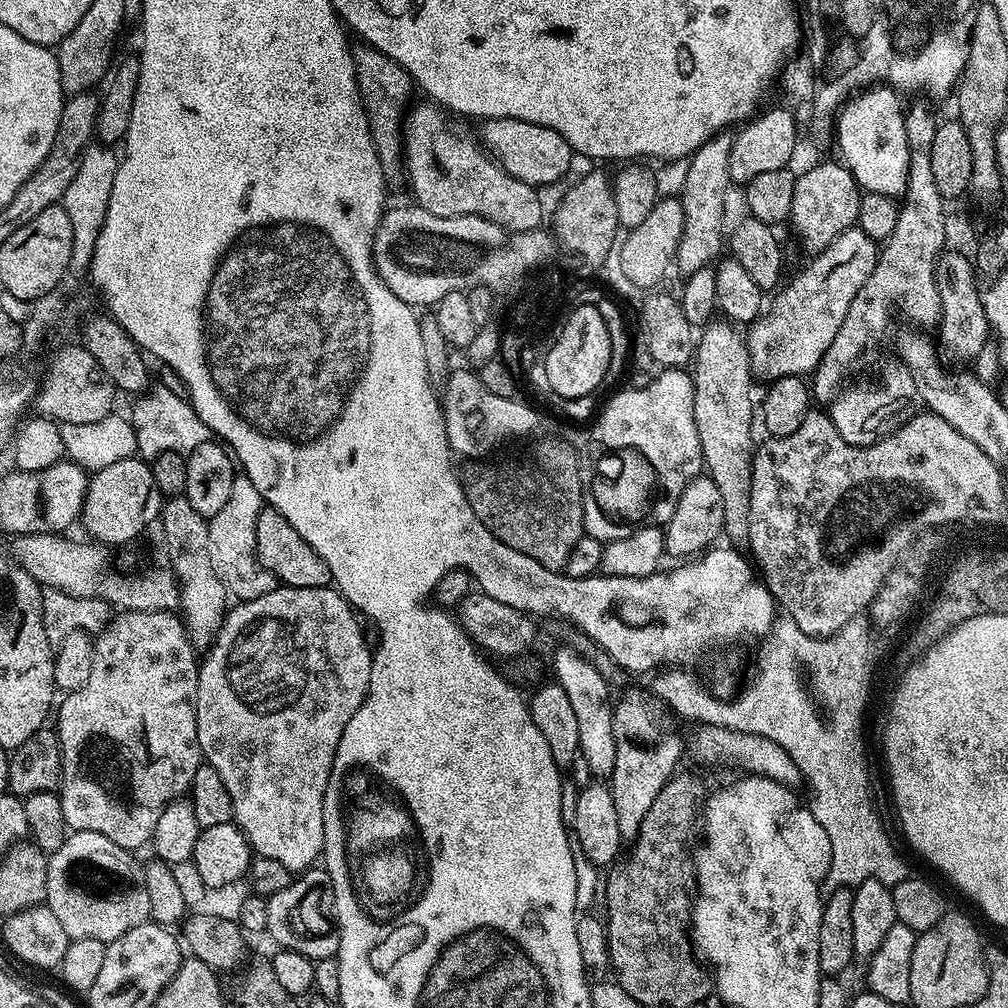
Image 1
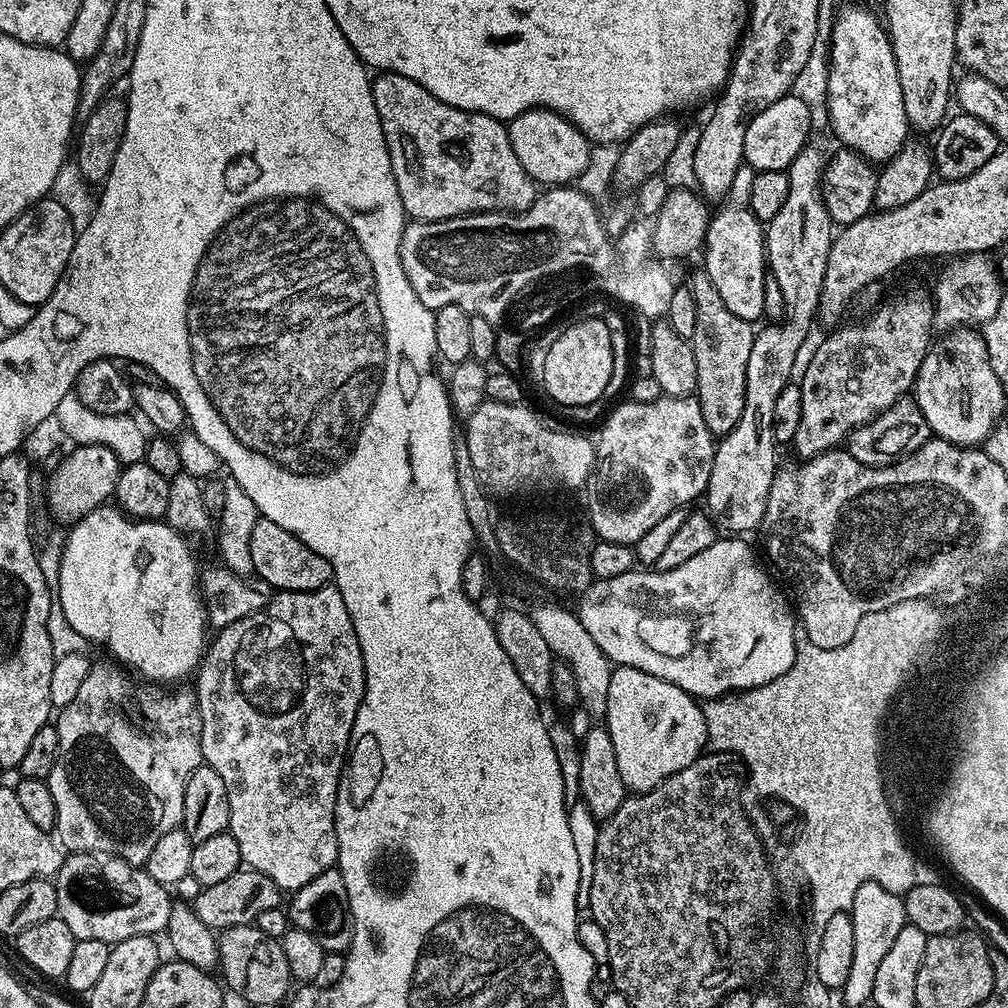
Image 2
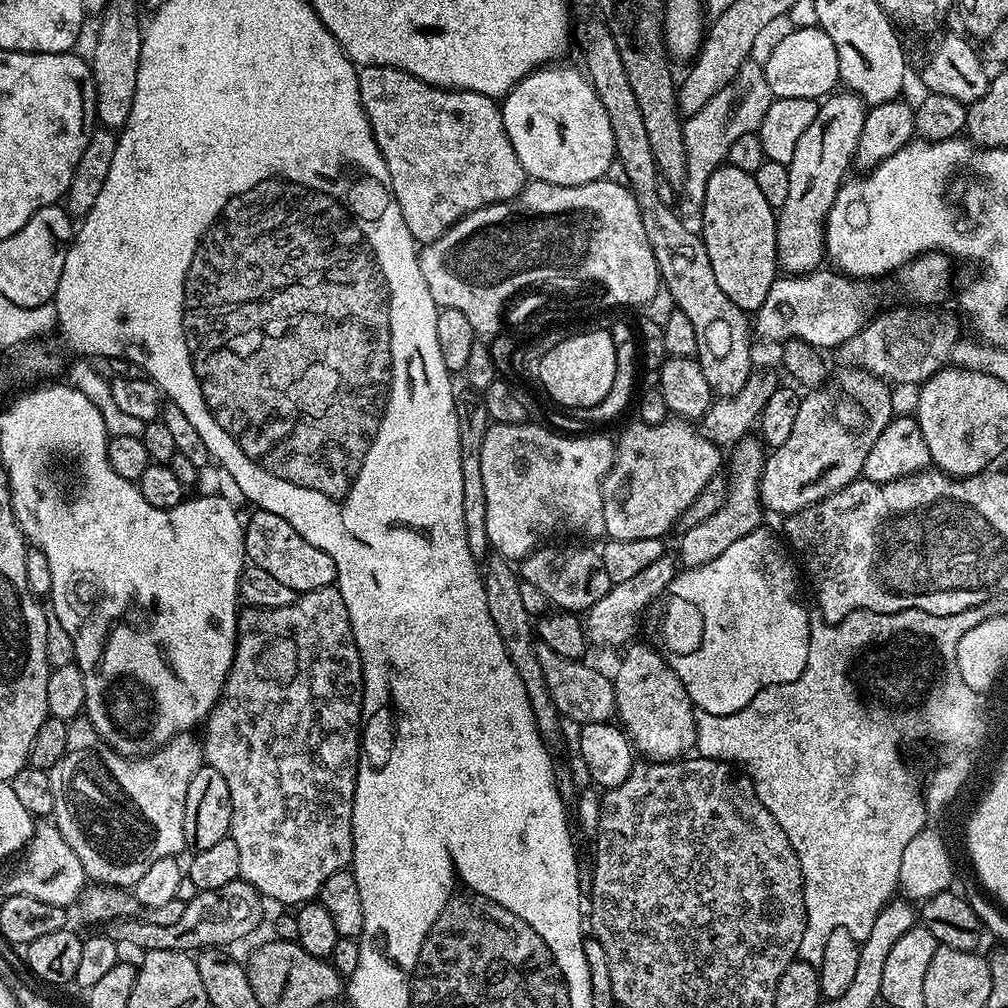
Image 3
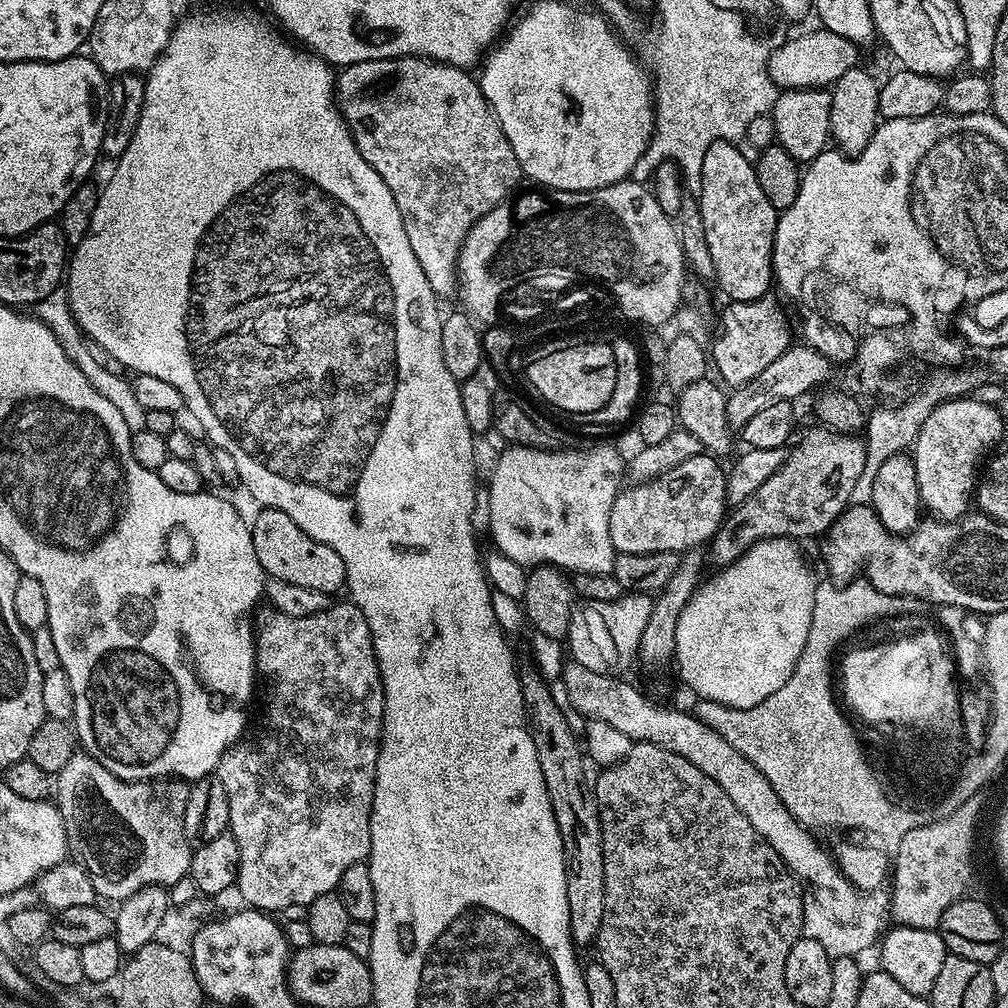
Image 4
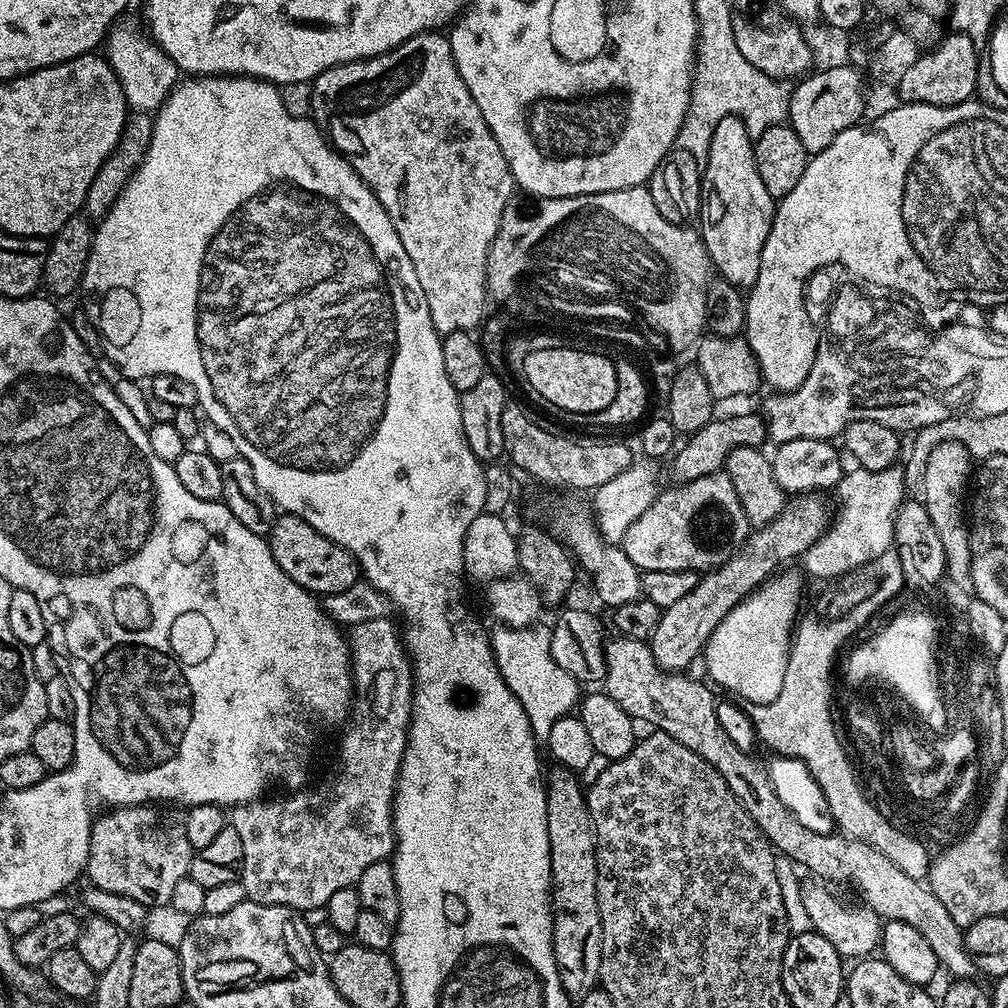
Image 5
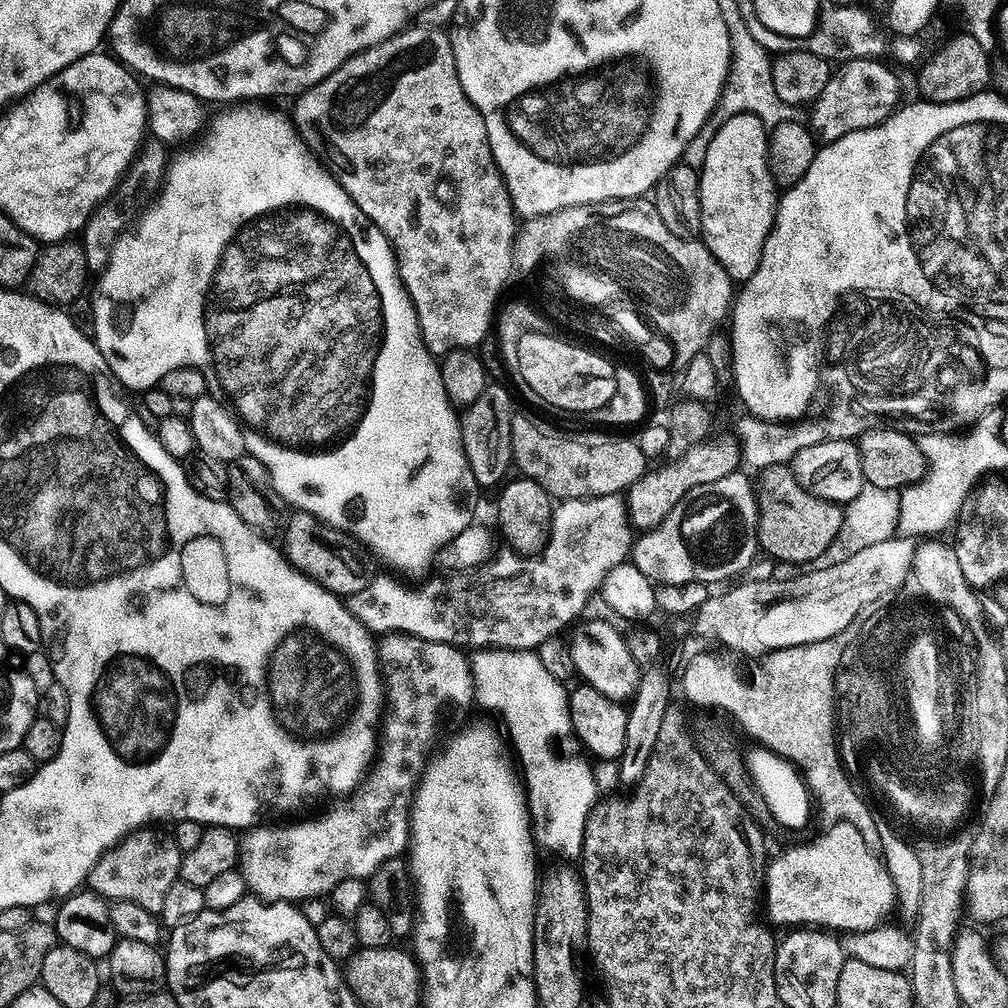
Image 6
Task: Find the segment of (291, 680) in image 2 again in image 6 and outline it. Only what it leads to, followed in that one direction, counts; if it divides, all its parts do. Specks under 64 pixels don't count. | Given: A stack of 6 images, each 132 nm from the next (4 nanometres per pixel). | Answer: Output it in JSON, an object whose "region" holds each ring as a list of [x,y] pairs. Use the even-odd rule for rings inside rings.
{"region":[[[390,632],[383,637],[379,643],[378,651],[385,665],[392,667],[392,680],[390,676],[390,712],[392,708],[392,721],[385,723],[382,728],[382,743],[378,748],[378,759],[374,767],[369,771],[362,787],[347,801],[345,808],[336,808],[329,816],[324,816],[321,820],[312,820],[309,824],[292,824],[289,828],[264,828],[257,826],[243,833],[240,840],[240,858],[238,868],[243,873],[247,882],[247,887],[259,899],[262,900],[286,900],[289,902],[301,902],[300,900],[312,900],[315,896],[327,897],[338,886],[338,882],[346,882],[346,878],[358,878],[367,881],[375,874],[386,862],[403,857],[410,844],[410,821],[412,819],[412,802],[416,786],[420,782],[425,769],[429,766],[430,757],[433,755],[432,747],[436,744],[436,735],[440,728],[436,723],[440,720],[440,707],[448,708],[468,708],[473,707],[476,699],[476,679],[472,676],[472,661],[455,644],[443,644],[442,642],[430,642],[417,636],[403,636],[400,632]]]}

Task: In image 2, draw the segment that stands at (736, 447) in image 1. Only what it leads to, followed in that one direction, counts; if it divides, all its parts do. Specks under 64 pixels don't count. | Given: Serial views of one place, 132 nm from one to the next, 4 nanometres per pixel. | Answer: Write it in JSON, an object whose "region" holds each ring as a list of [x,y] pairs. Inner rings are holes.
{"region":[[[696,270],[686,280],[686,286],[694,294],[694,304],[698,306],[698,330],[690,341],[694,362],[698,362],[698,386],[694,396],[702,406],[702,418],[706,418],[706,426],[712,431],[713,437],[719,438],[734,430],[738,418],[742,418],[742,406],[746,402],[746,361],[750,358],[750,346],[754,346],[756,332],[749,321],[738,318],[738,314],[733,314],[726,302],[722,302],[714,282],[710,282],[703,270]]]}

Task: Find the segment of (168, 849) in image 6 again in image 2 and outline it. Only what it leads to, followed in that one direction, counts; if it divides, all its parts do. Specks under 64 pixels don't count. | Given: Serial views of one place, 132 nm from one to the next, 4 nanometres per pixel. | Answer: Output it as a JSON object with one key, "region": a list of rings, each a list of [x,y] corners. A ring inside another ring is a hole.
{"region":[[[93,663],[92,669],[86,674],[85,680],[82,681],[82,687],[78,690],[78,695],[71,700],[70,706],[59,709],[58,715],[54,720],[56,729],[58,730],[58,754],[56,755],[54,766],[50,770],[50,774],[46,778],[50,786],[50,794],[54,794],[54,810],[56,811],[56,827],[54,832],[58,837],[59,843],[69,853],[105,852],[111,856],[122,858],[128,864],[144,866],[147,865],[150,854],[154,851],[154,845],[158,843],[158,838],[170,834],[170,830],[183,825],[186,782],[190,782],[190,774],[194,774],[194,770],[198,770],[198,766],[204,763],[200,707],[196,701],[196,693],[191,687],[180,686],[175,690],[143,692],[142,689],[135,688],[123,676],[125,673],[115,663],[107,663]]]}

